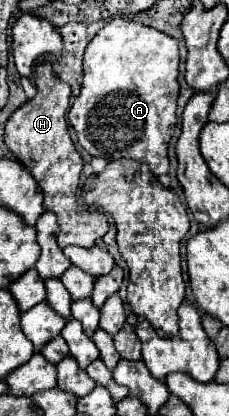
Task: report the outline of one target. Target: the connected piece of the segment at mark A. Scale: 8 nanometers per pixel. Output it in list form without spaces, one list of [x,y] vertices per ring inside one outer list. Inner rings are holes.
[[[113,17],[87,45],[81,93],[69,111],[69,123],[85,153],[115,161],[121,157],[147,163],[153,175],[169,171],[167,147],[177,125],[179,47],[169,35]]]

